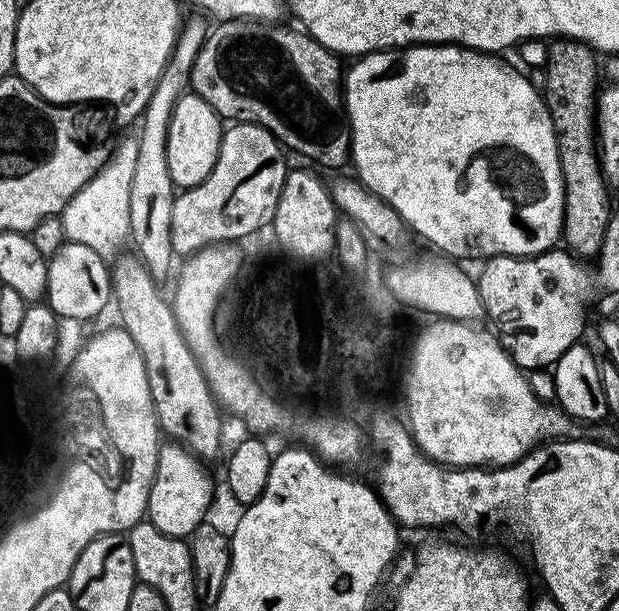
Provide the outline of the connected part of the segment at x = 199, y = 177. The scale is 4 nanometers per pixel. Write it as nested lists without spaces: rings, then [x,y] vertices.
[[[188,92],[175,105],[175,111],[169,124],[167,137],[167,159],[169,172],[176,187],[202,187],[204,180],[211,175],[215,162],[221,156],[219,141],[223,138],[223,126],[215,109],[194,92]]]

